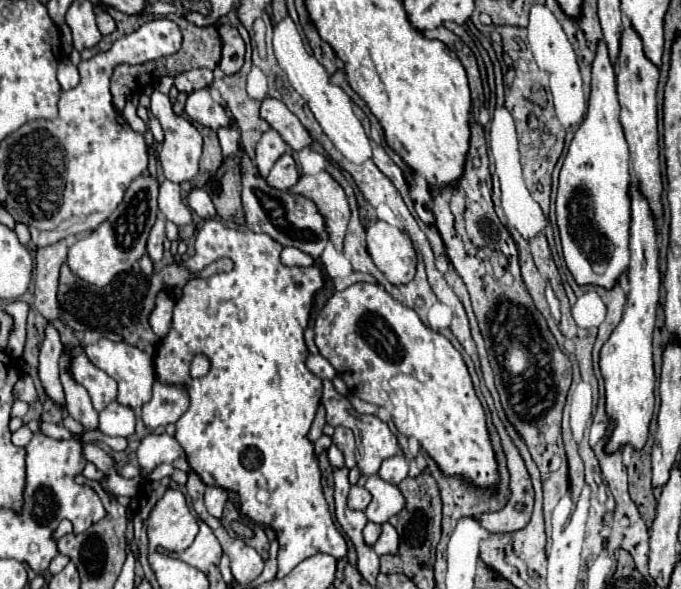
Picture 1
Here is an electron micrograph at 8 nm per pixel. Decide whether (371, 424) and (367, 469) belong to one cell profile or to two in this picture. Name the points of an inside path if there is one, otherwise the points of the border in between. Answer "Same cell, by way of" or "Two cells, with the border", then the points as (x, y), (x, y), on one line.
Same cell, by way of (366, 447)

